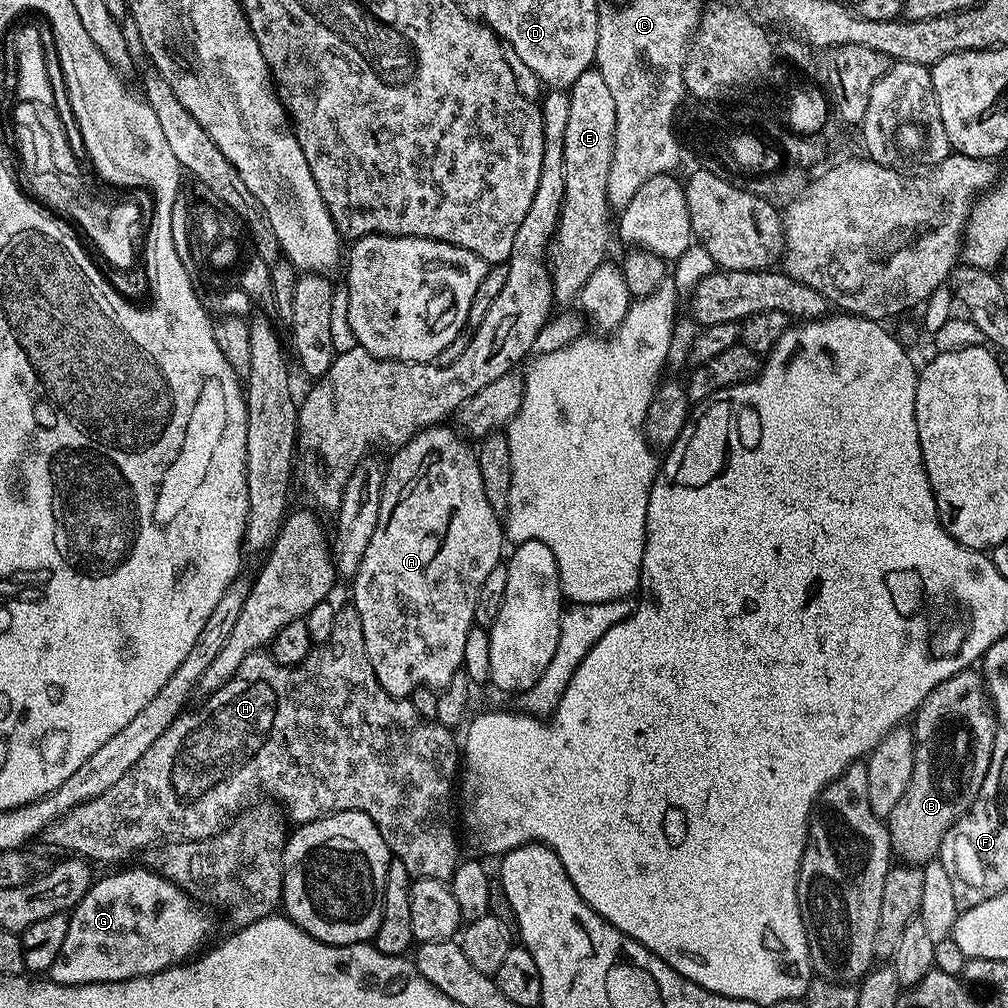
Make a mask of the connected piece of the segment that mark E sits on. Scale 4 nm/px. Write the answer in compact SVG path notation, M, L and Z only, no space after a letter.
M595 67L588 68L567 89L570 98L570 118L566 125L566 138L564 139L564 157L562 170L564 171L564 197L560 207L560 217L556 227L556 235L548 244L546 264L552 277L552 294L555 303L560 306L577 299L586 286L586 278L598 270L600 264L605 263L604 251L608 248L608 191L606 178L610 174L610 162L614 154L614 130L616 129L616 103L610 95L610 86L602 82L602 74Z

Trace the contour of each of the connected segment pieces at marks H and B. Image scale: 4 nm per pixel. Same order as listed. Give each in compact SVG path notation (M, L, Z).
M349 611L348 624L338 622L328 641L315 645L310 655L293 668L276 664L272 655L264 650L250 654L244 659L242 666L234 670L234 676L226 682L226 686L213 692L203 703L201 708L193 707L191 710L181 712L180 717L173 724L166 726L165 732L151 744L150 750L146 750L146 754L142 754L142 758L138 758L138 762L134 762L134 766L130 766L130 770L126 770L126 774L122 774L122 778L118 778L118 782L114 782L114 786L110 786L106 794L98 794L98 798L78 806L50 826L46 826L46 830L42 833L42 840L52 848L61 848L64 851L61 853L75 854L97 865L98 863L112 864L115 860L124 860L127 856L150 847L151 844L159 845L161 842L177 840L205 840L216 836L249 803L247 800L251 796L265 792L268 795L265 797L275 801L287 813L290 820L292 815L293 825L296 826L308 824L312 820L321 820L323 816L346 810L358 810L370 814L374 826L378 826L386 842L389 853L400 860L402 866L406 866L406 870L412 877L421 880L451 881L462 856L462 853L456 849L456 832L452 829L451 820L452 783L455 780L457 783L458 765L462 760L461 753L458 751L457 737L456 740L452 737L455 736L453 729L443 728L436 720L424 720L408 698L397 698L386 690L382 690L382 686L376 680L374 666L370 666L370 658L366 654L366 642L362 638L362 622L356 611Z
M965 670L946 678L921 702L914 713L914 774L898 806L888 817L892 854L908 866L923 866L939 857L940 847L958 819L956 800L967 810L978 798L994 754L996 717L979 671Z

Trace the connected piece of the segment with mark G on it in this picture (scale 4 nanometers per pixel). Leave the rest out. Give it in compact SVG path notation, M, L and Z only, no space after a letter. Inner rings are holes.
M128 868L125 872L116 872L101 880L99 877L93 883L92 889L71 909L62 950L58 958L54 958L54 966L50 966L47 979L55 984L78 986L132 980L135 976L153 976L155 972L193 959L209 943L213 909L199 900L193 900L177 884L148 868Z

